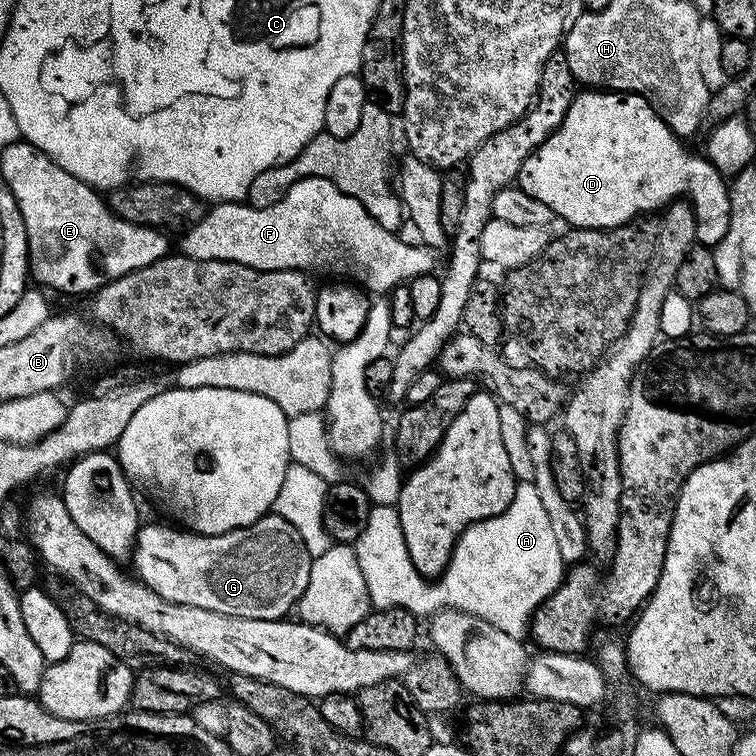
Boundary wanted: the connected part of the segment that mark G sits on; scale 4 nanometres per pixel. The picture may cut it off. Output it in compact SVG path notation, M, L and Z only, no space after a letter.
M275 514L260 516L245 528L235 528L226 534L213 536L200 536L197 532L168 524L145 523L136 533L136 542L130 553L130 561L136 567L135 575L140 583L154 590L154 594L170 602L214 610L214 614L255 620L285 619L291 613L288 611L291 608L293 611L299 605L306 582L310 582L312 556L302 542L302 534L298 534L298 530L294 530L286 518Z

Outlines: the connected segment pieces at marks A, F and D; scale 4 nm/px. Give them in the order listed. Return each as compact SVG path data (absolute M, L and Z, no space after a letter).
M520 482L516 485L516 493L510 506L502 514L494 518L486 518L477 524L471 524L458 538L452 551L450 562L441 576L431 582L424 582L421 588L409 586L398 590L394 597L397 608L405 608L417 618L428 618L437 610L457 608L460 612L474 614L490 626L498 626L498 630L506 630L506 634L520 638L529 631L532 615L536 607L542 603L564 579L566 565L559 554L557 540L549 523L542 501L538 498L538 490L531 482Z
M313 176L300 179L273 206L255 208L239 201L215 203L205 211L203 218L196 225L179 237L179 240L179 251L195 260L234 261L252 269L294 269L305 274L328 276L324 278L343 278L360 285L369 293L374 292L373 295L376 296L392 291L396 285L414 276L417 270L426 274L435 271L440 256L439 249L428 244L418 247L405 245L396 232L390 232L380 223L374 222L356 198L342 194L328 179Z
M584 90L573 98L566 118L562 118L562 126L522 162L518 186L526 190L530 198L546 202L553 217L560 219L561 216L565 225L574 228L617 228L619 224L637 219L641 213L659 211L674 199L685 196L696 215L697 243L712 248L726 238L726 230L730 230L729 185L707 158L687 152L680 144L683 144L681 137L672 133L646 98L632 92Z

